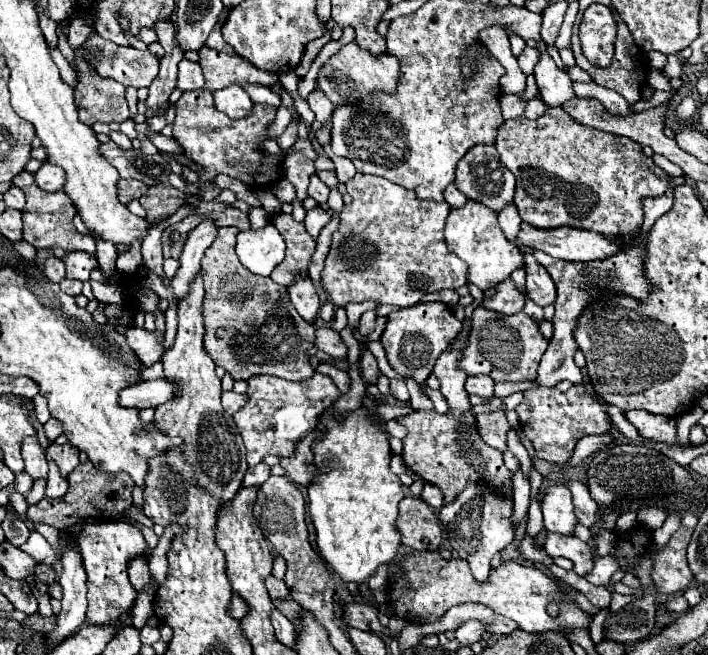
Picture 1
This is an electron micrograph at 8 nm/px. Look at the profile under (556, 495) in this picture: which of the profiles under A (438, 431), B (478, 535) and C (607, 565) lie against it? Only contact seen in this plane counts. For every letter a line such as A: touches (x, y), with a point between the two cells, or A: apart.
A: apart
B: apart
C: apart

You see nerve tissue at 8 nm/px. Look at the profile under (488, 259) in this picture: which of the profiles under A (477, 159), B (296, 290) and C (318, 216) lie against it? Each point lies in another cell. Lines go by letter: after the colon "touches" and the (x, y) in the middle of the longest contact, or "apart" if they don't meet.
A: touches (483, 204)
B: apart
C: apart

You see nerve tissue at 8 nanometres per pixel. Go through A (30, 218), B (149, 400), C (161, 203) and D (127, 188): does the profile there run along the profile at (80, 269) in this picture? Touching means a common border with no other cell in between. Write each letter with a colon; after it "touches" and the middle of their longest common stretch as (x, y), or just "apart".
A: touches (82, 251)
B: apart
C: apart
D: apart

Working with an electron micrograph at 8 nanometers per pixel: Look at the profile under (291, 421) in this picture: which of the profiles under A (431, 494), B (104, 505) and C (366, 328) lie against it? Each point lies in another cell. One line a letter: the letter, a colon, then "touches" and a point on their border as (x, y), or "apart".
A: apart
B: apart
C: apart

